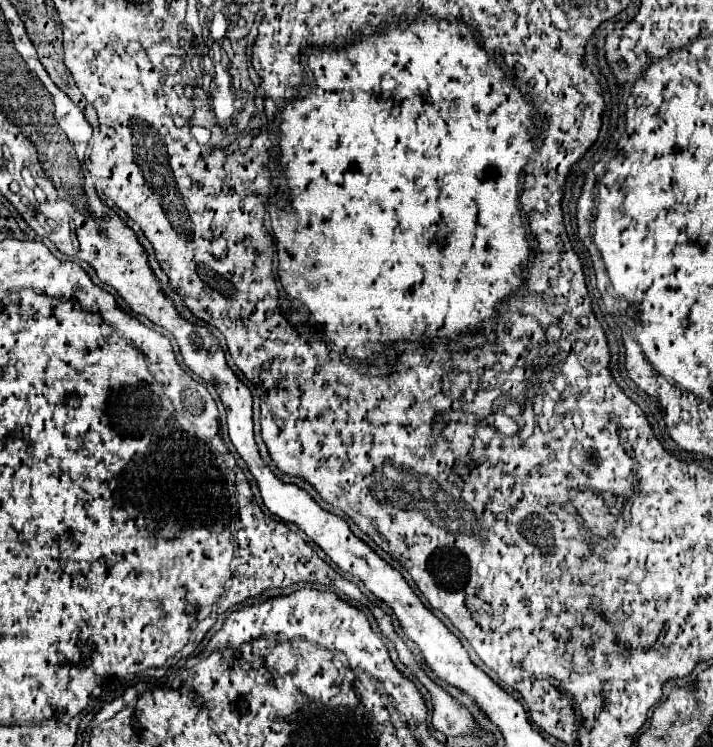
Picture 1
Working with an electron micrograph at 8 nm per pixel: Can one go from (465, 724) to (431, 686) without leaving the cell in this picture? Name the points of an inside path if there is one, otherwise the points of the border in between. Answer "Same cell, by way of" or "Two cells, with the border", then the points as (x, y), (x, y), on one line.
Same cell, by way of (446, 705)

